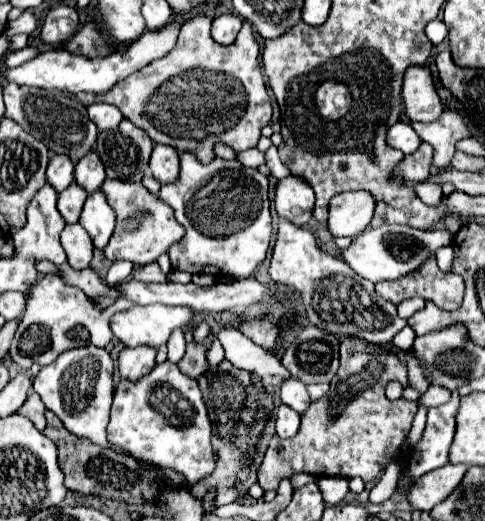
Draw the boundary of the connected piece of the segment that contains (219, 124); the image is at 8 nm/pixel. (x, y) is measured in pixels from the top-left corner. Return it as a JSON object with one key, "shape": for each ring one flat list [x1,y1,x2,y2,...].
{"shape":[[195,16,179,32,175,48,121,80,107,96,81,96,87,106,93,102,115,104,127,120,145,130,153,142,173,146,179,152,195,152,199,160,215,158,213,146,223,142,241,152,255,148,261,128,271,120,271,100,259,68,259,44,251,24,243,22,237,40,229,46,215,44,209,34,211,18]]}

